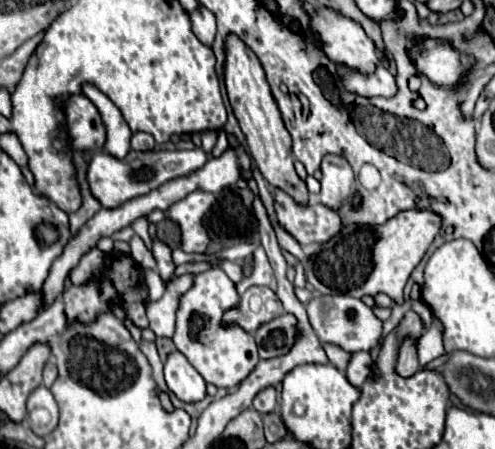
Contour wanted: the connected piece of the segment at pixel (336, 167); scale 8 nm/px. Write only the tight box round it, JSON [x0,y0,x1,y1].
[321,156,353,212]

